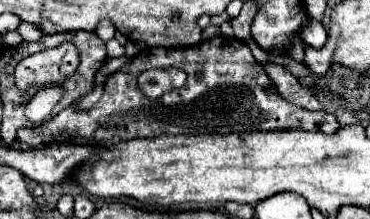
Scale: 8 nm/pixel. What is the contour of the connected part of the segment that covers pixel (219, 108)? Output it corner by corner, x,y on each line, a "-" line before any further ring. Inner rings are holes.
216,36
212,40
188,46
188,48
146,48
142,50
130,64
120,68
116,74
110,74
106,78
104,94
96,102
94,108
80,112
74,106
62,110
54,118
46,120
40,126
32,128
20,128
18,140
28,146
40,146
40,144
52,144
52,142
74,142
78,146
108,146
118,144
122,140
132,138
148,138
148,136
162,136
162,134
218,134
218,132
270,132
270,130
318,130
318,132
336,132
340,130
340,122
330,112
310,112
304,108
298,108
290,102
286,102
276,86
270,82
270,78
264,72
264,66
254,60
250,54
250,48
238,40
228,36
-
148,68
180,68
188,74
186,84
178,90
184,104
174,104
174,100
148,100
142,94
138,94
138,74
-
202,70
204,76
196,80
196,72

